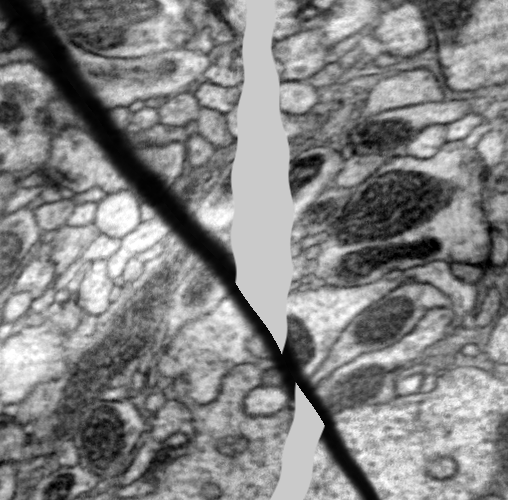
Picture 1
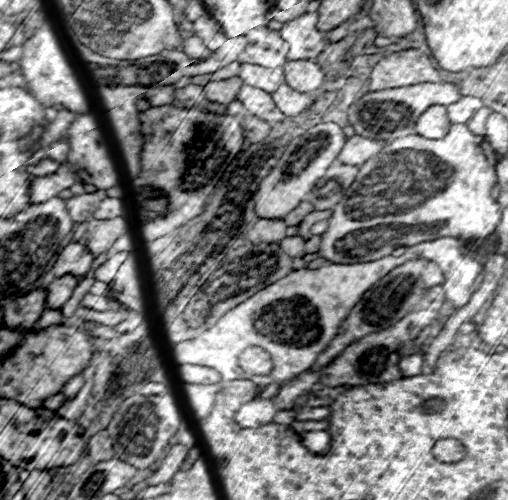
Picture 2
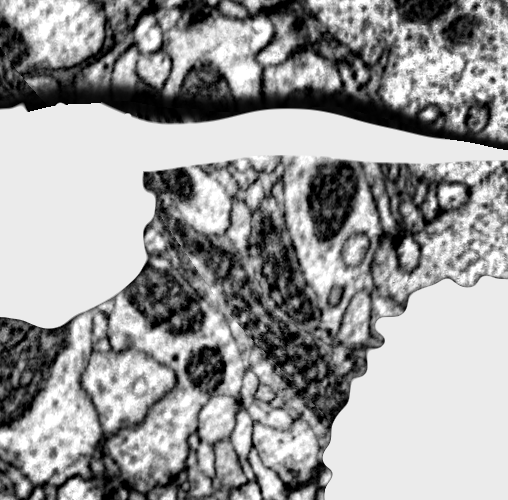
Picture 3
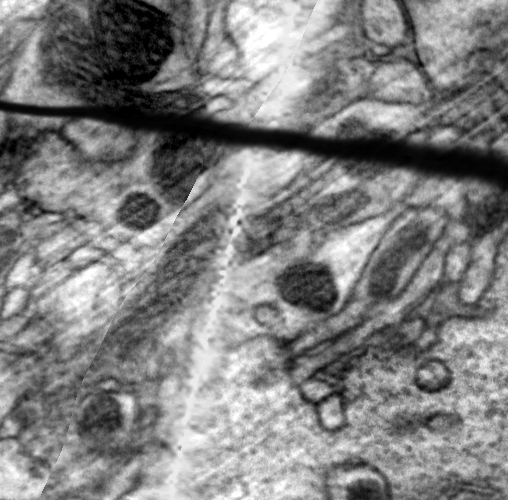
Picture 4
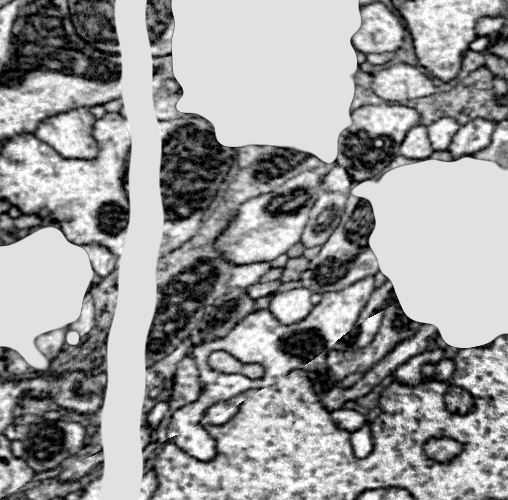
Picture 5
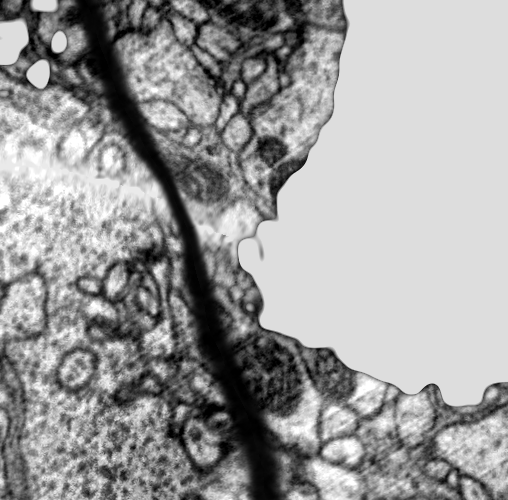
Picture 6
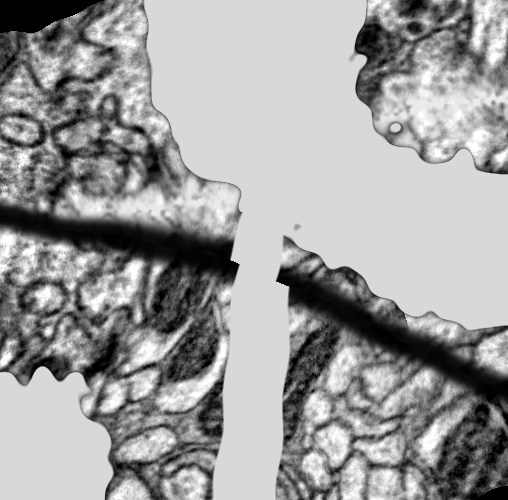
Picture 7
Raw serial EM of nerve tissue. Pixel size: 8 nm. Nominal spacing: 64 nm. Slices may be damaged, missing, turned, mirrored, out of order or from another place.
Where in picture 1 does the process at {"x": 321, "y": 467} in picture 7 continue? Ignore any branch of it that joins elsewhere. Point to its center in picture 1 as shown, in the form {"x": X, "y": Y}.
{"x": 361, "y": 6}

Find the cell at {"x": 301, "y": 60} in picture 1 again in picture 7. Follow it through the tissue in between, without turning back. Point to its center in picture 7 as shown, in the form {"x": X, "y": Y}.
{"x": 335, "y": 439}

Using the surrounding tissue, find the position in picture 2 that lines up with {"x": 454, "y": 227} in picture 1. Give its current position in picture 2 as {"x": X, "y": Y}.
{"x": 469, "y": 206}

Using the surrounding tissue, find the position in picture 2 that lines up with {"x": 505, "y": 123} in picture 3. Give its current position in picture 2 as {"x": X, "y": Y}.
{"x": 444, "y": 477}

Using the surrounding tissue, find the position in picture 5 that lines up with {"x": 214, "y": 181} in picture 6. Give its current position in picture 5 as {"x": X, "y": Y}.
{"x": 186, "y": 282}

